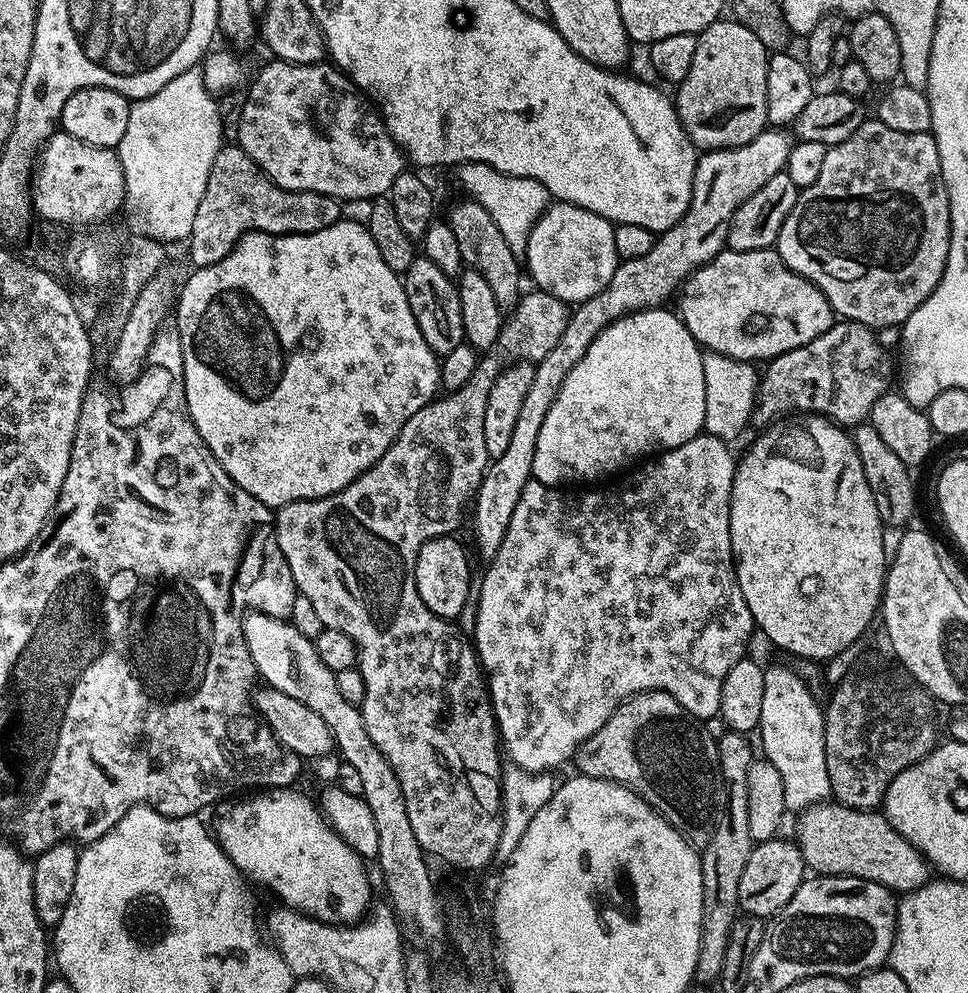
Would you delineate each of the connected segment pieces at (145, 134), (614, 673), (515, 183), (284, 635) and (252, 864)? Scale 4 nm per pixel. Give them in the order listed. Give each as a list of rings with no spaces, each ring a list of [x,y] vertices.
[[[197,66],[171,79],[162,90],[129,105],[126,131],[116,153],[123,168],[125,205],[132,209],[133,220],[147,237],[169,244],[176,240],[185,241],[192,232],[210,169],[226,140],[222,114],[215,100],[205,86],[203,69]]]
[[[695,436],[690,438],[690,442],[667,449],[655,458],[641,463],[632,470],[637,472],[629,471],[623,477],[625,480],[617,486],[616,492],[584,492],[581,496],[575,496],[572,490],[561,490],[559,487],[538,482],[535,478],[529,480],[522,490],[518,506],[514,506],[510,526],[506,526],[502,546],[491,559],[492,566],[485,574],[484,581],[481,584],[479,581],[480,601],[475,601],[474,604],[474,647],[481,669],[486,673],[488,695],[492,697],[492,713],[496,715],[498,736],[506,749],[507,759],[509,756],[520,767],[517,769],[521,773],[544,774],[552,770],[548,768],[556,768],[568,759],[572,760],[584,741],[602,730],[602,726],[608,721],[610,714],[614,714],[619,704],[640,692],[657,691],[670,694],[691,716],[701,722],[707,722],[711,716],[715,717],[719,713],[722,682],[726,674],[730,674],[730,666],[745,659],[754,631],[750,606],[746,606],[746,598],[742,598],[742,590],[736,577],[736,562],[732,558],[730,508],[738,460],[737,457],[732,457],[728,448],[731,447],[716,436]]]
[[[462,163],[455,167],[454,172],[456,172],[457,180],[469,191],[467,193],[476,199],[480,205],[485,206],[511,252],[518,258],[523,257],[532,226],[550,202],[545,187],[534,179],[502,175],[486,163],[471,165]]]
[[[249,611],[244,618],[244,638],[250,650],[250,658],[254,662],[259,679],[269,688],[282,690],[282,694],[290,694],[290,698],[298,698],[332,732],[332,738],[343,763],[355,766],[362,778],[364,800],[370,806],[378,831],[379,854],[376,862],[380,864],[384,874],[384,884],[390,902],[396,912],[398,922],[406,930],[410,938],[420,931],[424,920],[416,920],[416,916],[408,916],[408,912],[432,911],[432,892],[435,884],[429,871],[426,854],[414,837],[410,820],[406,818],[406,806],[402,798],[401,787],[386,758],[374,746],[374,742],[366,734],[364,719],[355,704],[346,702],[338,691],[336,673],[331,672],[318,658],[315,645],[295,628],[287,619],[268,616],[265,612]]]
[[[291,787],[264,790],[249,795],[244,798],[249,800],[222,813],[216,828],[214,824],[214,835],[220,849],[245,877],[248,875],[258,883],[265,884],[270,891],[282,896],[289,907],[307,912],[324,910],[327,915],[325,917],[332,922],[359,921],[363,917],[360,915],[368,908],[368,872],[364,869],[365,861],[333,831],[313,803],[311,806],[302,795],[292,791]]]

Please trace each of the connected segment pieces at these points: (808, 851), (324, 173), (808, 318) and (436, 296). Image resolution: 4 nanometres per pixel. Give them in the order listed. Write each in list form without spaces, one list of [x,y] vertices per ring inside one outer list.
[[[821,807],[820,809],[809,811],[805,824],[800,828],[798,844],[804,853],[805,863],[810,865],[813,873],[858,874],[864,880],[878,881],[879,884],[886,886],[889,890],[904,888],[903,890],[907,893],[917,892],[925,887],[926,881],[924,879],[928,876],[929,868],[926,863],[926,857],[908,840],[903,840],[902,834],[898,834],[898,830],[894,830],[894,826],[888,825],[883,815],[862,814],[859,808],[835,807]]]
[[[269,59],[269,64],[256,76],[256,81],[252,85],[249,83],[248,97],[244,100],[244,105],[240,108],[240,125],[236,128],[235,139],[241,148],[244,149],[250,159],[252,159],[261,172],[265,172],[279,188],[285,188],[287,192],[317,192],[327,196],[335,196],[341,202],[347,200],[365,200],[371,202],[377,198],[384,198],[391,193],[394,178],[405,171],[406,153],[404,149],[396,143],[396,139],[388,133],[388,126],[380,115],[375,103],[365,93],[361,92],[345,73],[328,62],[319,64],[291,64],[285,60]]]
[[[775,247],[749,252],[729,251],[715,256],[709,264],[704,264],[689,275],[679,289],[678,300],[679,296],[678,315],[696,343],[709,352],[721,352],[735,360],[770,361],[798,346],[806,346],[834,323],[832,307],[822,290],[818,290],[818,286],[811,284],[806,277],[791,272]]]
[[[420,254],[402,273],[402,279],[410,310],[414,310],[414,318],[418,322],[418,330],[422,330],[422,338],[426,338],[437,357],[443,358],[450,354],[450,350],[454,350],[454,346],[465,343],[460,294],[453,277],[445,274],[438,266],[434,266],[434,262]]]

